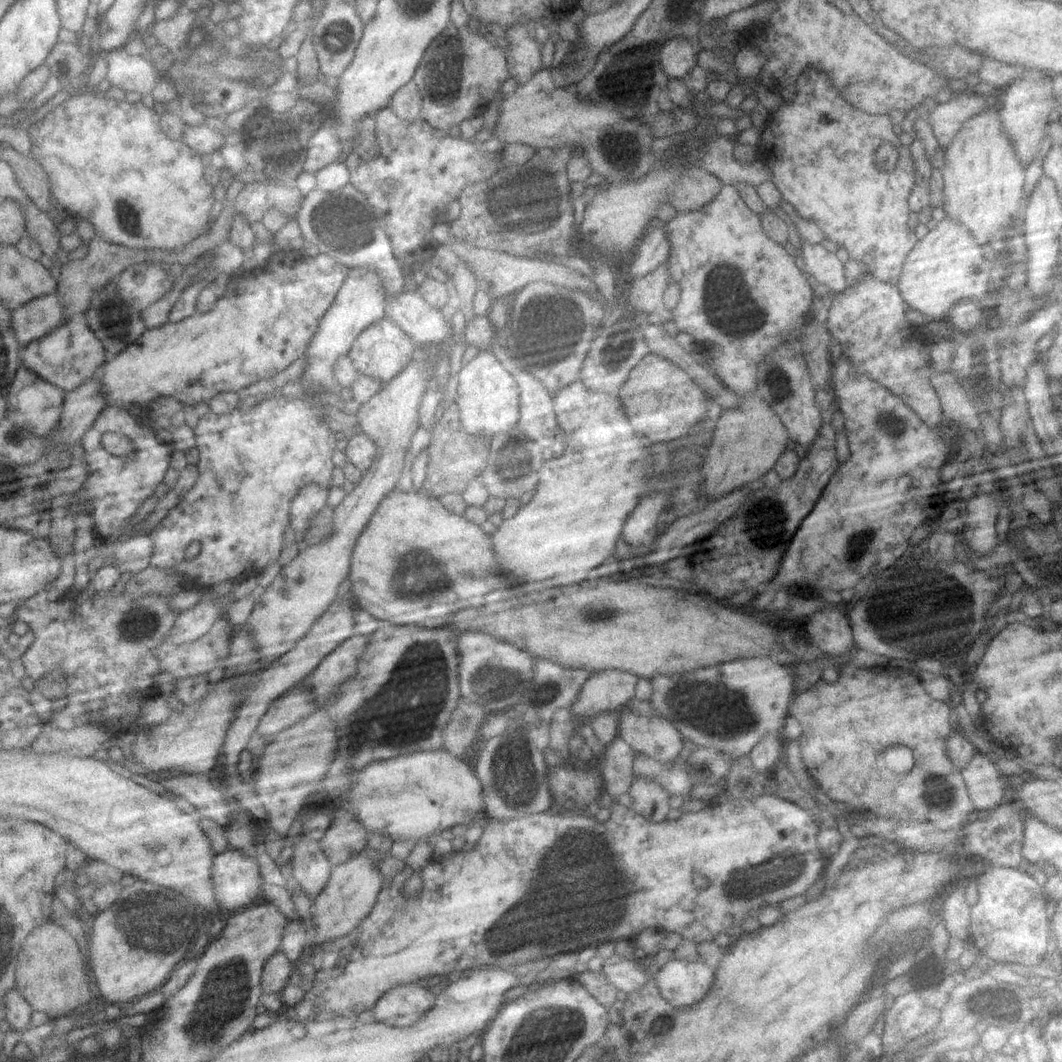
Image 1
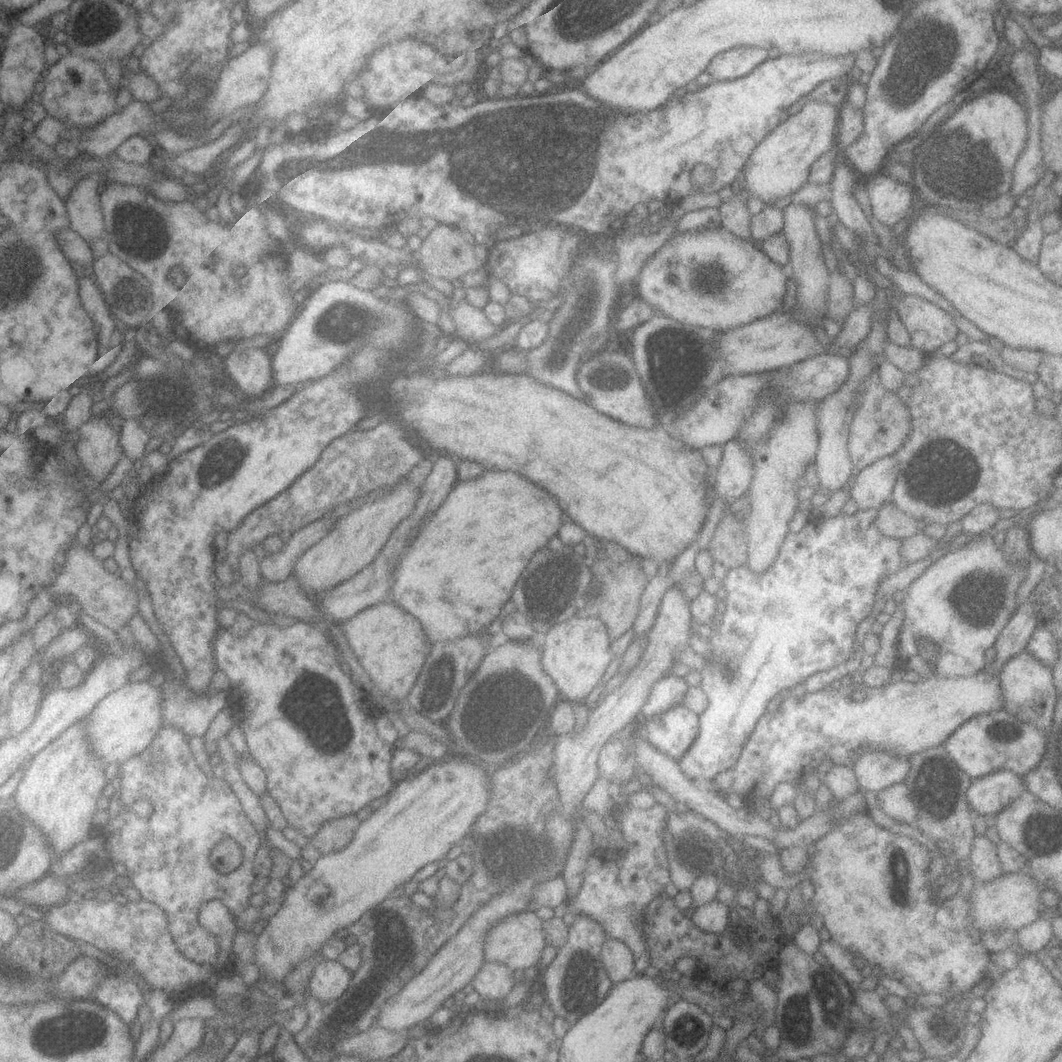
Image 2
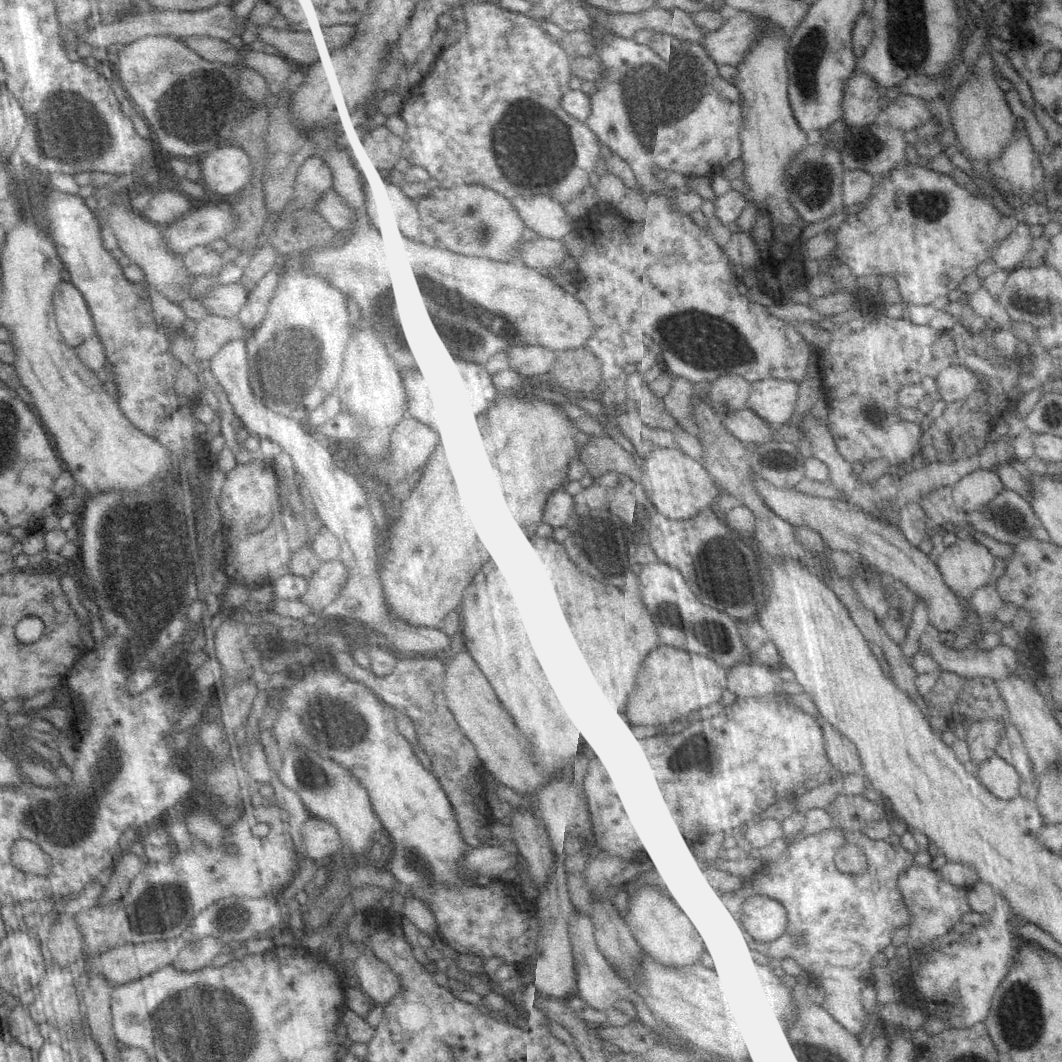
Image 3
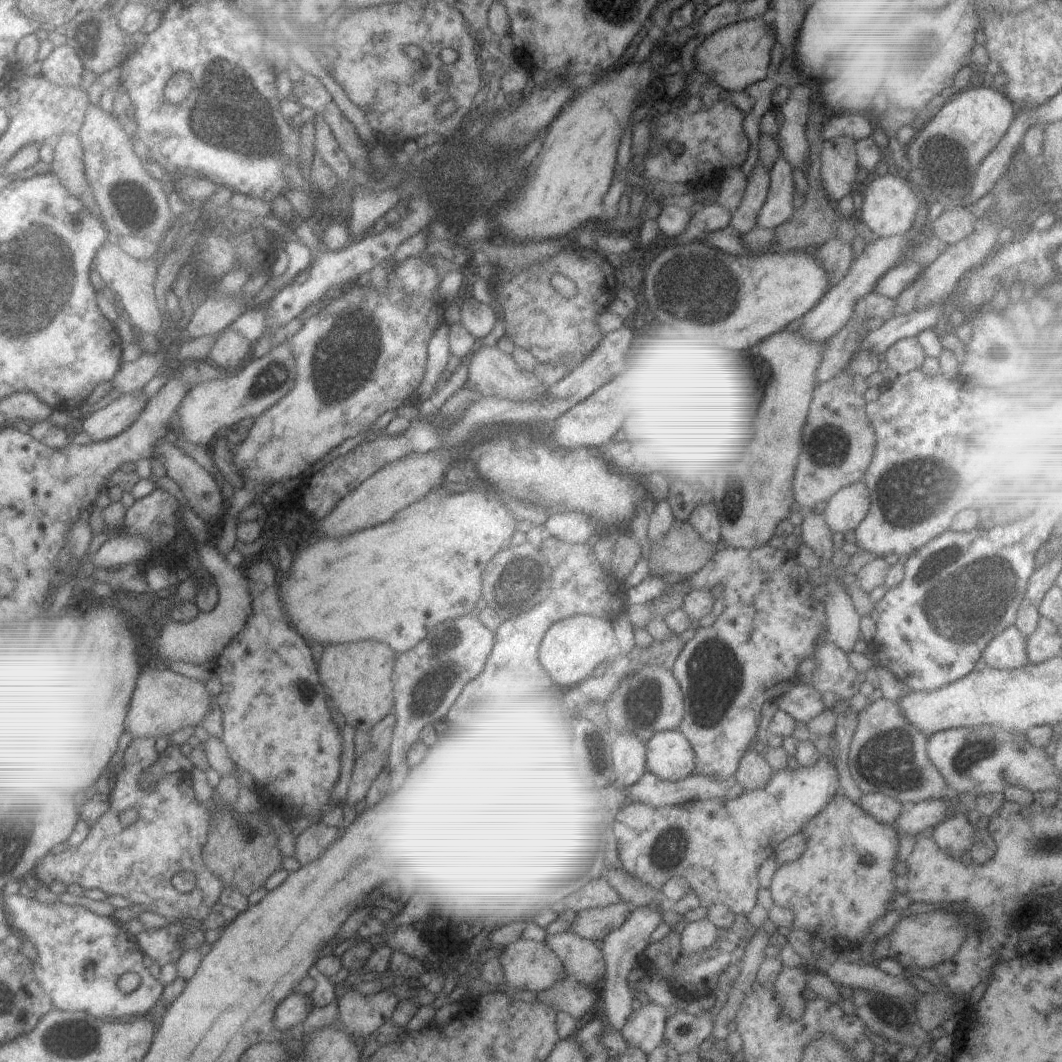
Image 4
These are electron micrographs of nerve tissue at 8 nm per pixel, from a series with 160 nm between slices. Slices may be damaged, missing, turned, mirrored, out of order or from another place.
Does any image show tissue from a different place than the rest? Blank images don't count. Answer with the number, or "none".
none

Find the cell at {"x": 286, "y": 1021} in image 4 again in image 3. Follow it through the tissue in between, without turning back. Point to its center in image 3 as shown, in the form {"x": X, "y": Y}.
{"x": 1001, "y": 779}

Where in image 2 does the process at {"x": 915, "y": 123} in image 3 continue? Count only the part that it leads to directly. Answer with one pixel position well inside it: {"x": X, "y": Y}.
{"x": 983, "y": 863}

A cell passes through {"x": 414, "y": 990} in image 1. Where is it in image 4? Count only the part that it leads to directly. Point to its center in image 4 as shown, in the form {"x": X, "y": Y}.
{"x": 737, "y": 55}

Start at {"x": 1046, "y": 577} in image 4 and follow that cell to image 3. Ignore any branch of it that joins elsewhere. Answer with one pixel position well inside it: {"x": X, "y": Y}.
{"x": 679, "y": 24}

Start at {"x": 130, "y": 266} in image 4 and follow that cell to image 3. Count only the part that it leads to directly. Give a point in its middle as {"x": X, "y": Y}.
{"x": 194, "y": 956}

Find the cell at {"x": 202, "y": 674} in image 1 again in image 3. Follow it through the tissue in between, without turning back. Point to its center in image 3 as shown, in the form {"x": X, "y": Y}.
{"x": 471, "y": 220}

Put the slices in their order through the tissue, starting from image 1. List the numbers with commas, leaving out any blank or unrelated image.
1, 2, 3, 4

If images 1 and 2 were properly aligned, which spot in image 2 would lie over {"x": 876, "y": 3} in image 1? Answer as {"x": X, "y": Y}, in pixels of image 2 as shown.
{"x": 142, "y": 1006}

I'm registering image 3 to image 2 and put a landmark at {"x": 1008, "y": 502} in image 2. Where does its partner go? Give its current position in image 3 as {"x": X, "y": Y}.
{"x": 566, "y": 76}

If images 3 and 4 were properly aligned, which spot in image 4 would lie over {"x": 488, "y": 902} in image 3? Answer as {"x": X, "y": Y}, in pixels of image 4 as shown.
{"x": 180, "y": 537}

